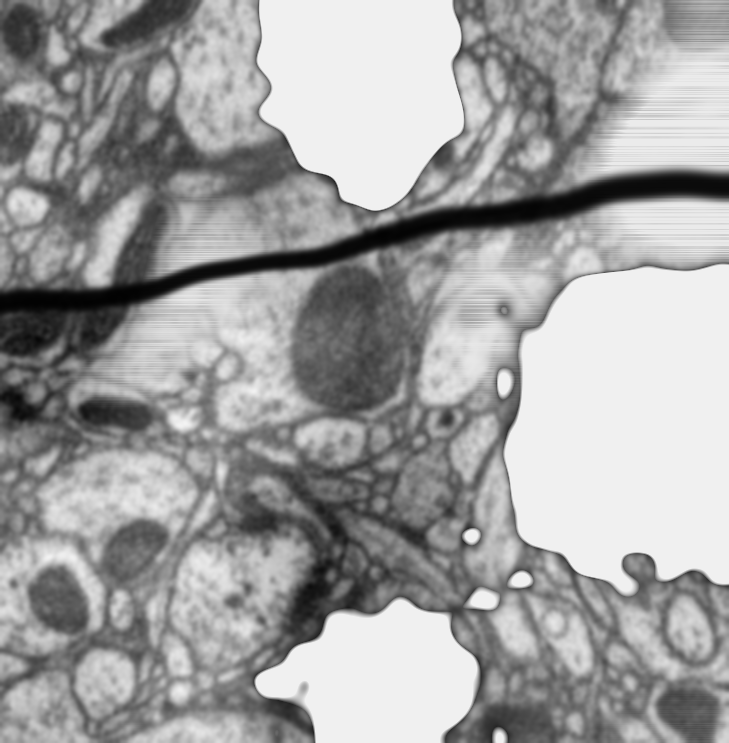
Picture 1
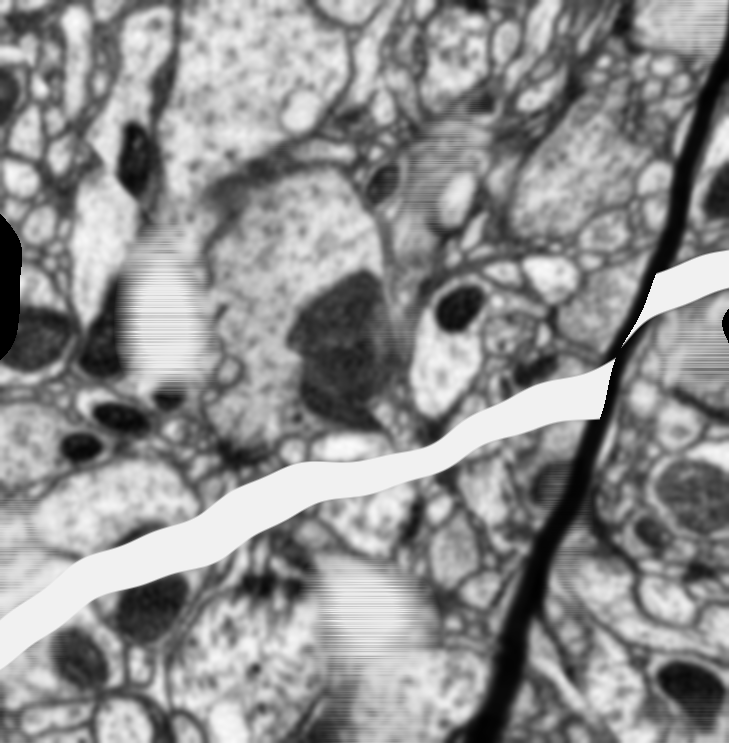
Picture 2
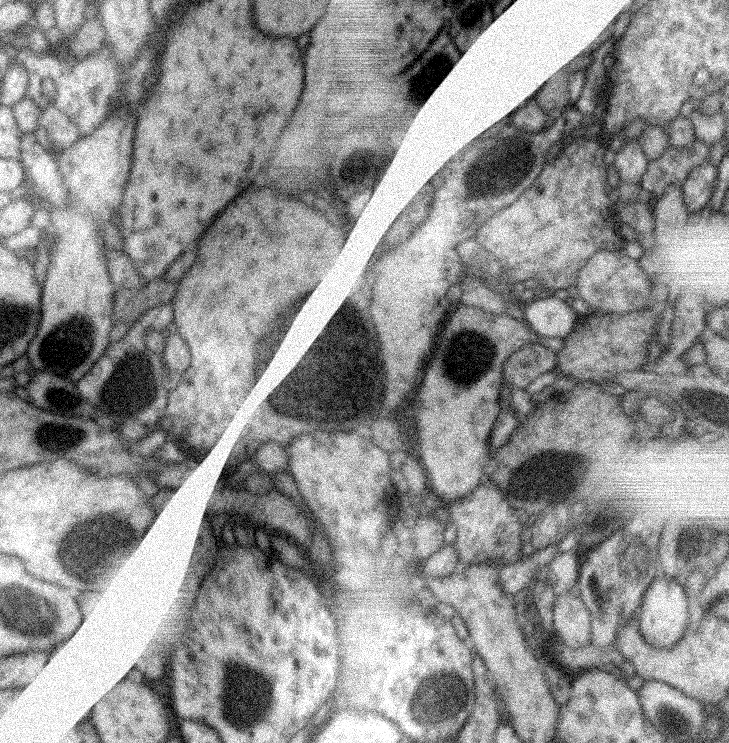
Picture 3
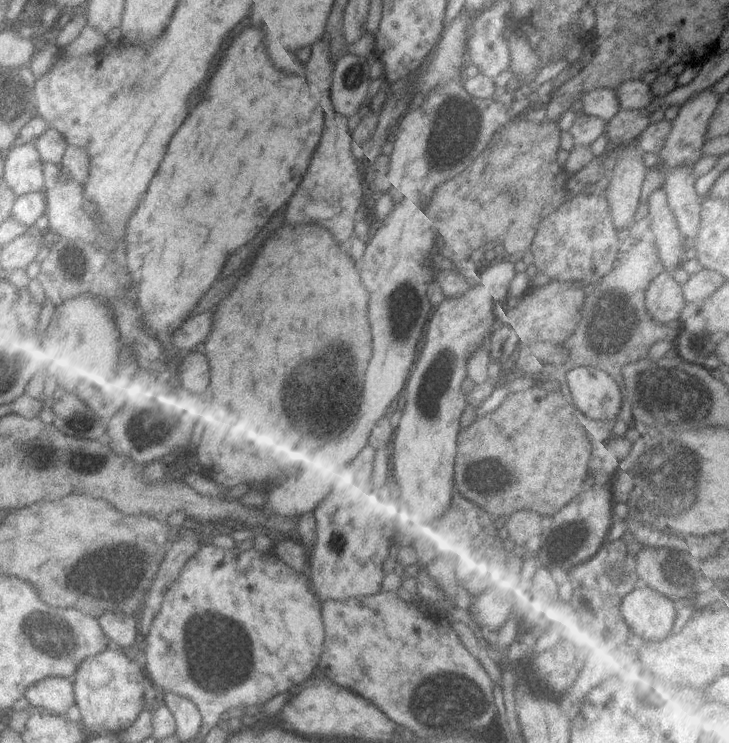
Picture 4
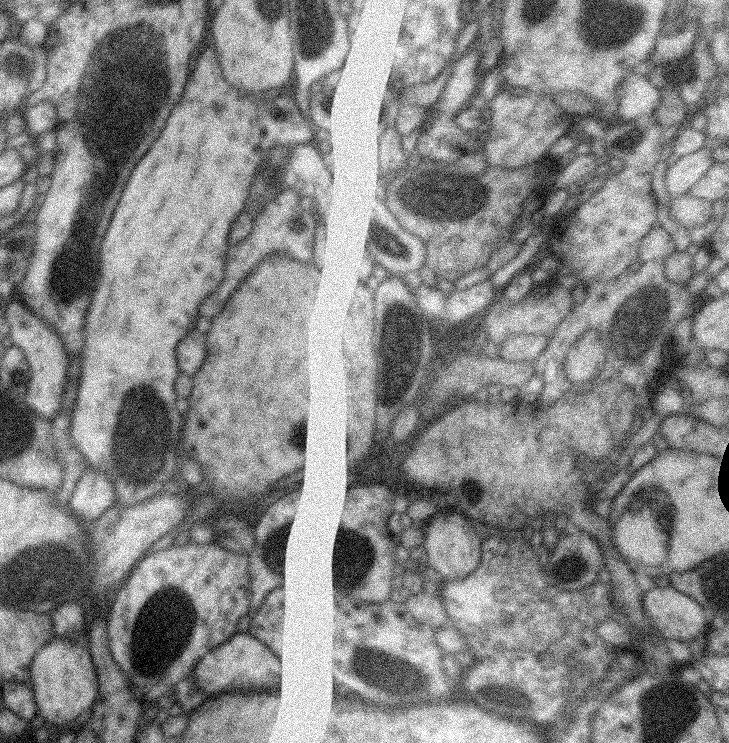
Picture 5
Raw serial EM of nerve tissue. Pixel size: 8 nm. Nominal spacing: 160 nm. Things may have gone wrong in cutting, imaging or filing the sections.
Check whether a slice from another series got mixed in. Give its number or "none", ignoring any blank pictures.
none

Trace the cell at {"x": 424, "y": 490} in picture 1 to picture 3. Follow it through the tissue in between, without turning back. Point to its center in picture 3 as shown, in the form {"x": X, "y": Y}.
{"x": 428, "y": 539}

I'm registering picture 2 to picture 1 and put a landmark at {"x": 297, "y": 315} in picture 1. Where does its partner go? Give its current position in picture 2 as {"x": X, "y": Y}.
{"x": 287, "y": 314}

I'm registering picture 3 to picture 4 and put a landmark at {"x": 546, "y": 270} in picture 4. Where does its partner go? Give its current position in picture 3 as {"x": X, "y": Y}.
{"x": 584, "y": 312}

